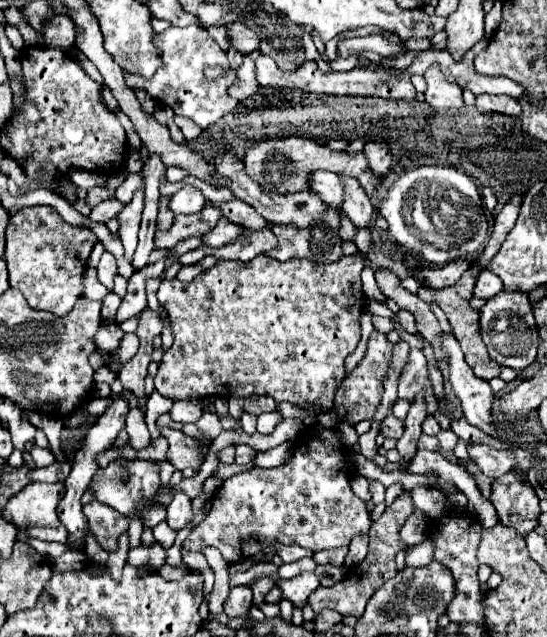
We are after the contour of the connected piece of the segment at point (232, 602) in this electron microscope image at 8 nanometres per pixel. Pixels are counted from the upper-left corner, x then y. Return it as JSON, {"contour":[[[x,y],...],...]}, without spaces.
{"contour":[[[236,586],[230,590],[228,600],[224,602],[224,612],[234,618],[234,616],[246,616],[252,608],[252,592],[250,586]]]}

